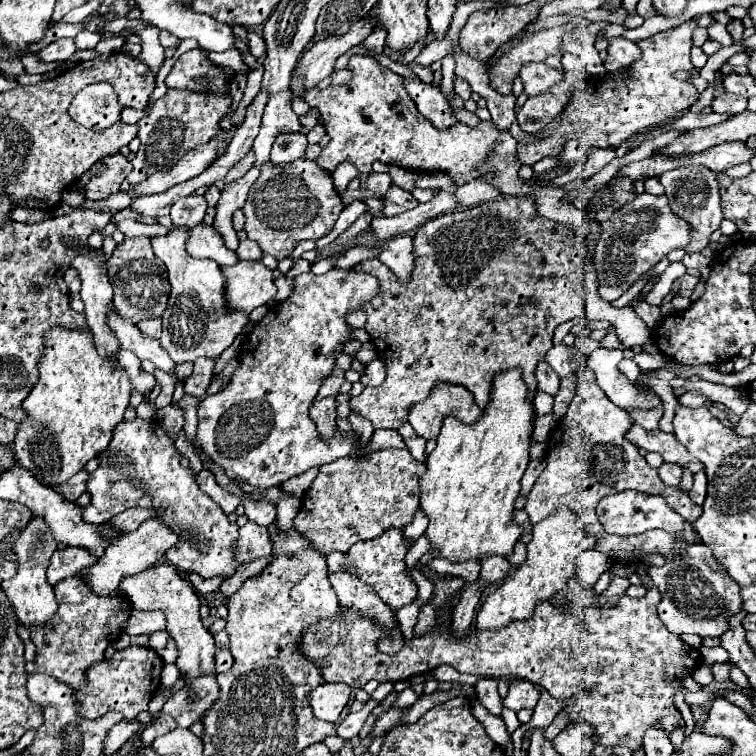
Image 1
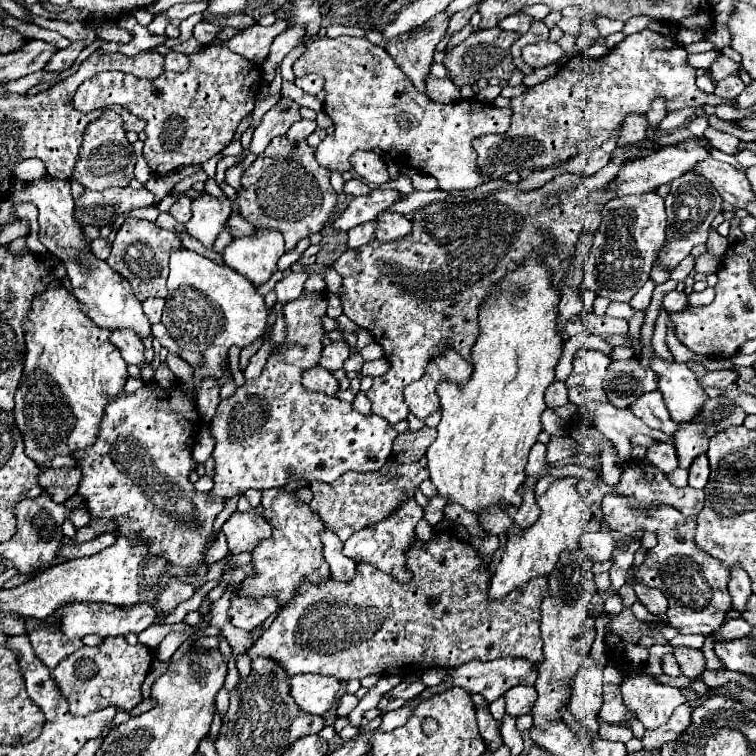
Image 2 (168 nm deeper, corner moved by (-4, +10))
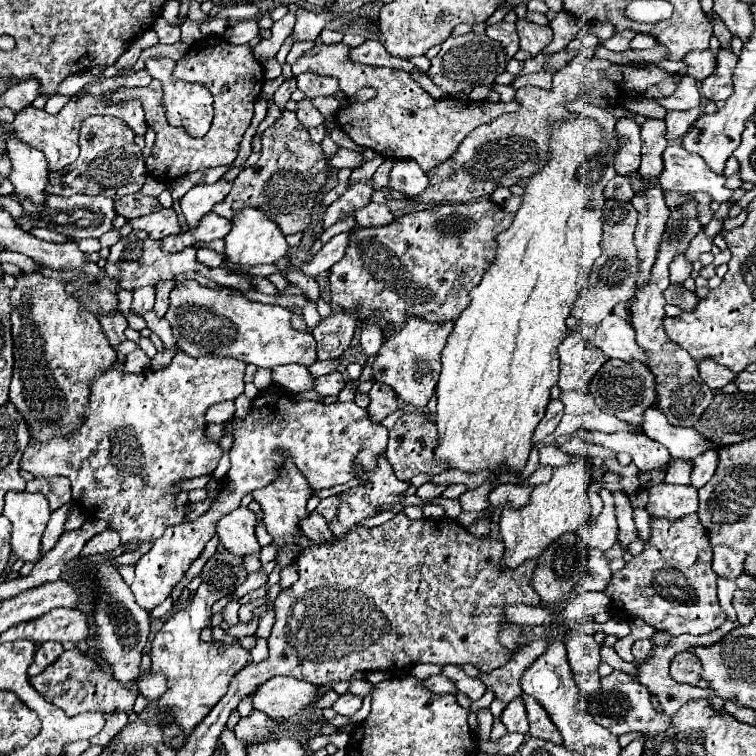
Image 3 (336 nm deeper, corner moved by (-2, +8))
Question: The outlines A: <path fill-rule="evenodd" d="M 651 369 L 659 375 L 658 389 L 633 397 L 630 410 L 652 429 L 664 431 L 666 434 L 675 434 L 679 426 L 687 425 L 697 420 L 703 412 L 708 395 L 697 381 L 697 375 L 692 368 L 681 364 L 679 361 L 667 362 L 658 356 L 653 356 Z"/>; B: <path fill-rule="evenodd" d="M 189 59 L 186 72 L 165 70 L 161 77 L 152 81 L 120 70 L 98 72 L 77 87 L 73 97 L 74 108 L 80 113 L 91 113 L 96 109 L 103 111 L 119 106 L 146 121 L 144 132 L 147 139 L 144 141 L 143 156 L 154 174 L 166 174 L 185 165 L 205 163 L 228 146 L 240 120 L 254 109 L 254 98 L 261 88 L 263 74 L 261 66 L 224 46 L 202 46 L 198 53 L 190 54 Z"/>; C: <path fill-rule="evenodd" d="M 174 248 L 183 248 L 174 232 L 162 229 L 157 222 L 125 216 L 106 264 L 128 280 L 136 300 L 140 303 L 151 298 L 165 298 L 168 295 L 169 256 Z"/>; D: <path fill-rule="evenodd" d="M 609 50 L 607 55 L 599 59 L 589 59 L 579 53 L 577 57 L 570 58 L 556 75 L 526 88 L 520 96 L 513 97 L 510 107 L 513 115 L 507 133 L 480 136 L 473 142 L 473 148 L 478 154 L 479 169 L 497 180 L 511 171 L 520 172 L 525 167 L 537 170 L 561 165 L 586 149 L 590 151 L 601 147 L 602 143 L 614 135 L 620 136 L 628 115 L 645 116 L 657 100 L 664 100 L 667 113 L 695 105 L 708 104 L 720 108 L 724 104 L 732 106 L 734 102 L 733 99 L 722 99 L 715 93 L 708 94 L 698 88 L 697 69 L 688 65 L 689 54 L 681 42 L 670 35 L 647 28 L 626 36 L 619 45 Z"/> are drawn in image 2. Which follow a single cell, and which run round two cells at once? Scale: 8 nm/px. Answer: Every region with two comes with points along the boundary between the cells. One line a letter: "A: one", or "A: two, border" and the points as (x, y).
A: two, border (658, 388), (671, 420), (678, 426)
B: one
C: one
D: one

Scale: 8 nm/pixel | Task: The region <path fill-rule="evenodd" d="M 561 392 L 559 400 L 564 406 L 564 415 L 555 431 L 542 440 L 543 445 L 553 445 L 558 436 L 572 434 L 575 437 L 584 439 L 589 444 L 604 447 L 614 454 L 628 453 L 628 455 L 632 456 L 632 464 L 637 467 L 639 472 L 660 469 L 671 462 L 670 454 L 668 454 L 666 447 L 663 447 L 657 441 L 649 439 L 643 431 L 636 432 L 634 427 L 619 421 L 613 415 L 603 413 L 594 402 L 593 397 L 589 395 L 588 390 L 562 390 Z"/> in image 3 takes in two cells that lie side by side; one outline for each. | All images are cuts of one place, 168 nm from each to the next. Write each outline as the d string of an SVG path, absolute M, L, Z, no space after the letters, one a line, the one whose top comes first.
M562 390L561 392L559 400L564 406L564 415L555 431L542 440L543 445L553 445L558 436L572 434L580 428L604 433L636 432L634 427L599 410L588 390Z
M580 428L573 436L584 439L589 444L604 447L614 454L628 453L639 472L650 472L660 469L671 462L670 454L661 443L649 439L643 431L604 433Z

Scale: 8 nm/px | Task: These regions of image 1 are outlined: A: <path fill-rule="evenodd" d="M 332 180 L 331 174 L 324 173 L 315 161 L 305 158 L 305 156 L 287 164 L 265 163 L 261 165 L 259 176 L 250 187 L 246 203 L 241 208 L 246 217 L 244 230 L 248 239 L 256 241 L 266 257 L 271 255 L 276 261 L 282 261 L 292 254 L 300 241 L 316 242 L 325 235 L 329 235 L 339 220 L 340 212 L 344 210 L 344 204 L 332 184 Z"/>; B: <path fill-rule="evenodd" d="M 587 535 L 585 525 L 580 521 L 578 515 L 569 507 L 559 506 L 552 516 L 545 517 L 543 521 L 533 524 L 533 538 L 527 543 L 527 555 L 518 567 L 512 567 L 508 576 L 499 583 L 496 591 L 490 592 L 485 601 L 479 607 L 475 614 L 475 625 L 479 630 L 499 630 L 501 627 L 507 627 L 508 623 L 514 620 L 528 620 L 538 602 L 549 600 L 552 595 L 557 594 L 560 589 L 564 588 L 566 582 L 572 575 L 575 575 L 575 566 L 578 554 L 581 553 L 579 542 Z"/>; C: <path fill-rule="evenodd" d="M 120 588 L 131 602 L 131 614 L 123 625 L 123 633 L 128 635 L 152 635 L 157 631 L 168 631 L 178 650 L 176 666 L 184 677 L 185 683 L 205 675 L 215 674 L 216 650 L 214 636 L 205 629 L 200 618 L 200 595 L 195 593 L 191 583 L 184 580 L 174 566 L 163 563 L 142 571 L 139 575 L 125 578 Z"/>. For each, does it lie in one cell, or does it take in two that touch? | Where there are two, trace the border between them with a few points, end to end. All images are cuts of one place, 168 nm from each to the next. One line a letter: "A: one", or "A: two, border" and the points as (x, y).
A: one
B: one
C: two, border (133, 608), (139, 610), (159, 610), (165, 617), (165, 629)

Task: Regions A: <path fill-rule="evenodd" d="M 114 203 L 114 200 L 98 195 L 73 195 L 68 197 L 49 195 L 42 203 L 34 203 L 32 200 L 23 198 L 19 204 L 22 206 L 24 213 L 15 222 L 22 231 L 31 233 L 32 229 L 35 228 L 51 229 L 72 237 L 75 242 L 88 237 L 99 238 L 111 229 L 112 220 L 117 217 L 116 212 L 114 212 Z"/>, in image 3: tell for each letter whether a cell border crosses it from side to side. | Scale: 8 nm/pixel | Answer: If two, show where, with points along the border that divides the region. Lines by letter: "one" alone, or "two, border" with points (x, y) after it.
A: one

